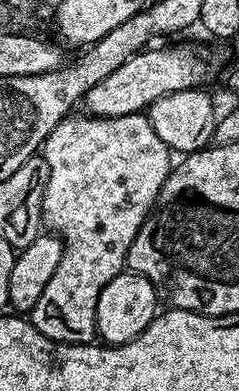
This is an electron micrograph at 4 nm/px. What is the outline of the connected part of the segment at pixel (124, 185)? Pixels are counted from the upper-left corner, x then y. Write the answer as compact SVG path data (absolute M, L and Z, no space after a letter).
M144 112L118 117L77 116L60 121L43 146L49 174L41 220L50 234L60 237L61 258L55 275L43 287L43 295L39 295L39 303L35 303L31 320L40 333L58 345L87 345L97 337L95 307L99 305L99 294L126 268L131 243L146 217L154 212L159 191L171 172L171 151L155 135L155 127L151 127Z

